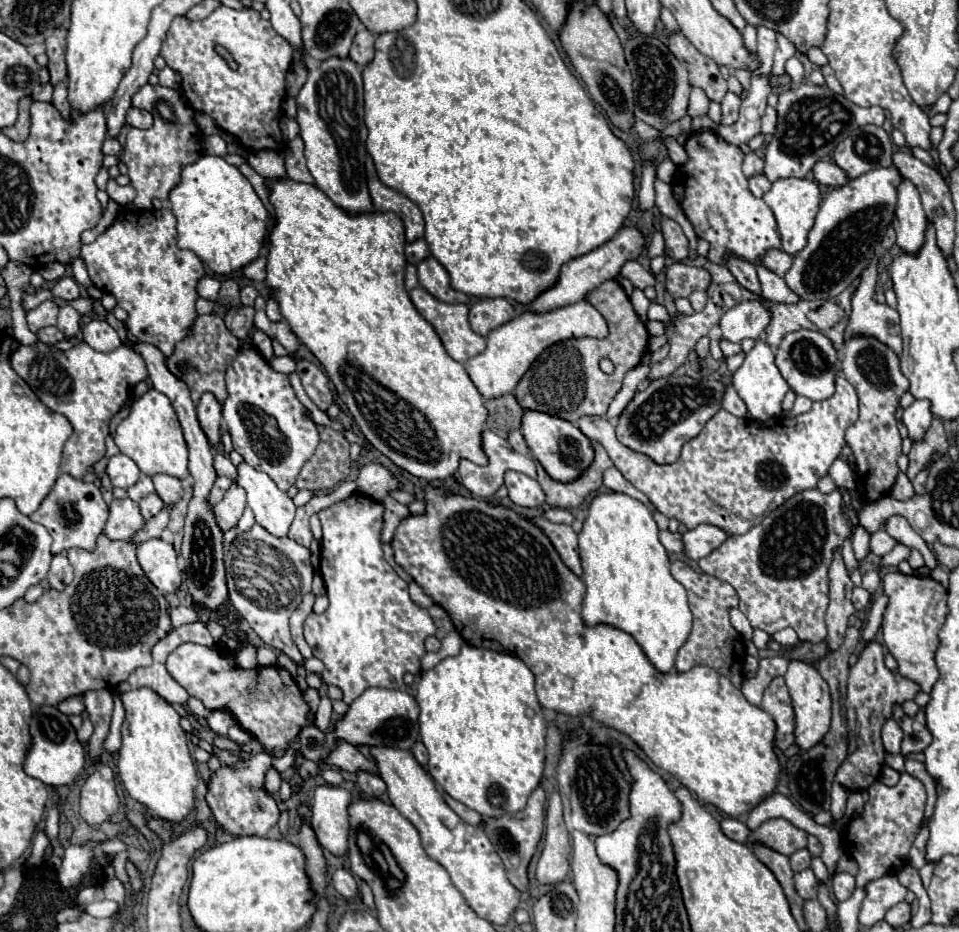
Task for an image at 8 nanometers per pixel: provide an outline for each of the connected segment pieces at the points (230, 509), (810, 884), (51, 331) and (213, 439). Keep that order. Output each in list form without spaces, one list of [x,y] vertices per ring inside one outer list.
[[[236,482],[230,486],[228,494],[212,508],[216,524],[220,526],[222,532],[236,528],[242,512],[246,508],[246,494],[244,490],[240,490],[240,486],[236,486]]]
[[[808,868],[800,874],[794,876],[796,880],[796,892],[804,898],[804,900],[814,900],[816,898],[816,892],[818,892],[818,880],[814,876],[814,872]]]
[[[46,326],[46,328],[40,328],[36,332],[38,340],[44,342],[44,344],[56,344],[60,340],[64,340],[64,334],[60,334],[60,330],[56,326]]]
[[[204,394],[200,404],[198,404],[198,422],[212,444],[212,448],[218,448],[220,444],[220,424],[222,424],[222,406],[216,402],[212,394]]]

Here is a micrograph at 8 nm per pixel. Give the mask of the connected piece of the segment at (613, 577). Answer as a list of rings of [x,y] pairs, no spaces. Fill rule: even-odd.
[[[598,494],[588,508],[578,544],[586,584],[584,624],[608,624],[630,634],[658,672],[672,672],[674,658],[690,634],[692,612],[684,586],[670,574],[670,560],[658,540],[652,512],[626,494]]]

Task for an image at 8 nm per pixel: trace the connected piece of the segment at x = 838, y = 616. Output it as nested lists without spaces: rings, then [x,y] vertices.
[[[836,552],[834,562],[830,566],[830,606],[826,612],[826,626],[828,626],[826,644],[830,650],[838,650],[842,646],[848,628],[848,616],[854,614],[854,606],[850,602],[852,588],[854,584],[844,568],[842,554]]]

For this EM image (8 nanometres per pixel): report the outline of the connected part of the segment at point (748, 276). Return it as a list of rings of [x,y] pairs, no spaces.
[[[732,256],[732,258],[728,258],[728,270],[736,276],[736,280],[738,280],[740,286],[744,286],[746,290],[750,290],[756,296],[762,296],[756,268],[750,262],[744,262],[744,260]]]

